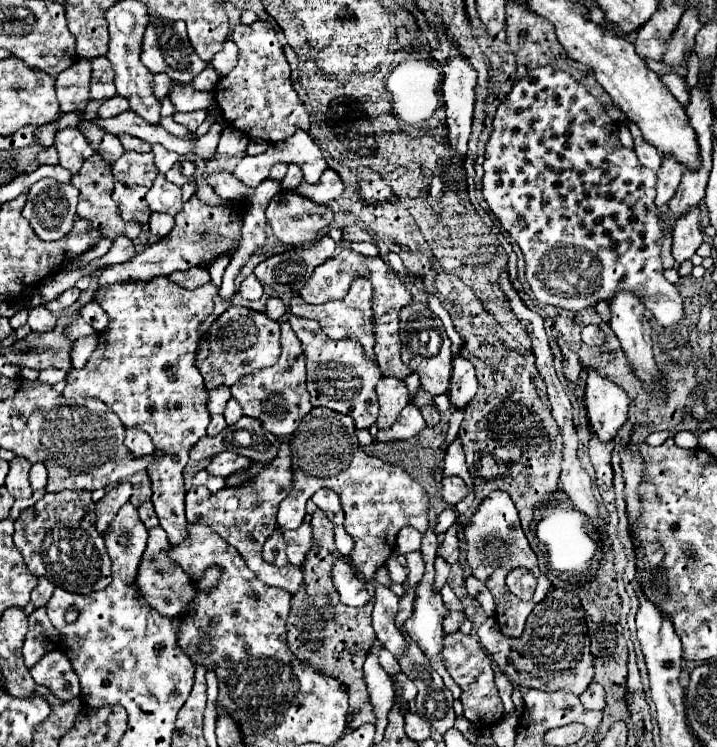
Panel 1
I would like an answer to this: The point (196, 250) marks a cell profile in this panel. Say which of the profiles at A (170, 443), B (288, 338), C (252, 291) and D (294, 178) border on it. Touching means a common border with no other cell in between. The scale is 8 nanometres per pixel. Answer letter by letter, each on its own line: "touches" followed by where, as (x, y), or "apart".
A: touches (134, 281)
B: apart
C: apart
D: apart

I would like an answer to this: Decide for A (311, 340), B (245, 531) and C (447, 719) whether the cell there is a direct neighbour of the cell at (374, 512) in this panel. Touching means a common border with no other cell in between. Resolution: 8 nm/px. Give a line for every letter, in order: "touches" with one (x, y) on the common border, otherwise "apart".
A: touches (339, 412)
B: touches (291, 483)
C: touches (409, 647)

